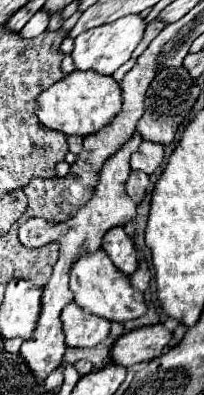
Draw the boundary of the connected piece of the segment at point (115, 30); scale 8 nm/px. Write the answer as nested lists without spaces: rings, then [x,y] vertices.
[[[125,16],[111,24],[103,24],[103,26],[81,32],[75,38],[75,48],[71,52],[71,56],[75,60],[75,68],[77,70],[95,70],[95,72],[107,74],[107,76],[113,74],[121,64],[125,64],[131,58],[131,52],[143,38],[145,26],[147,24],[141,16]]]

